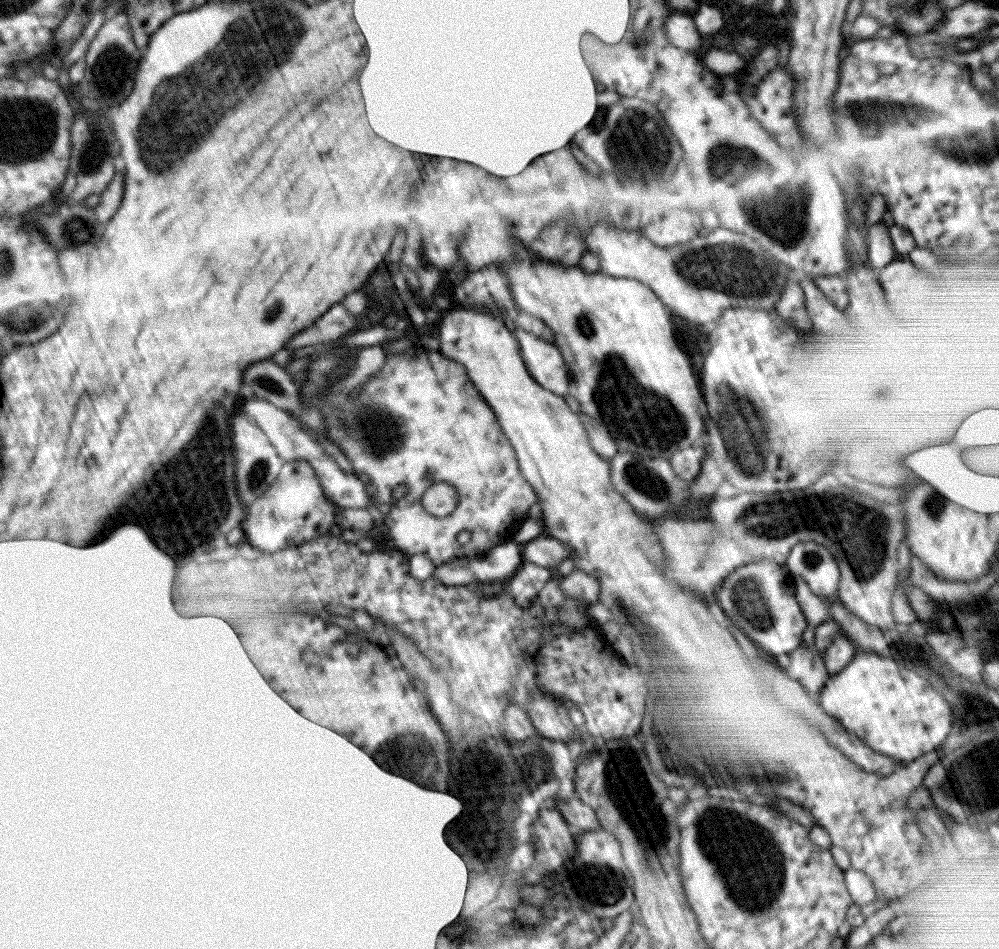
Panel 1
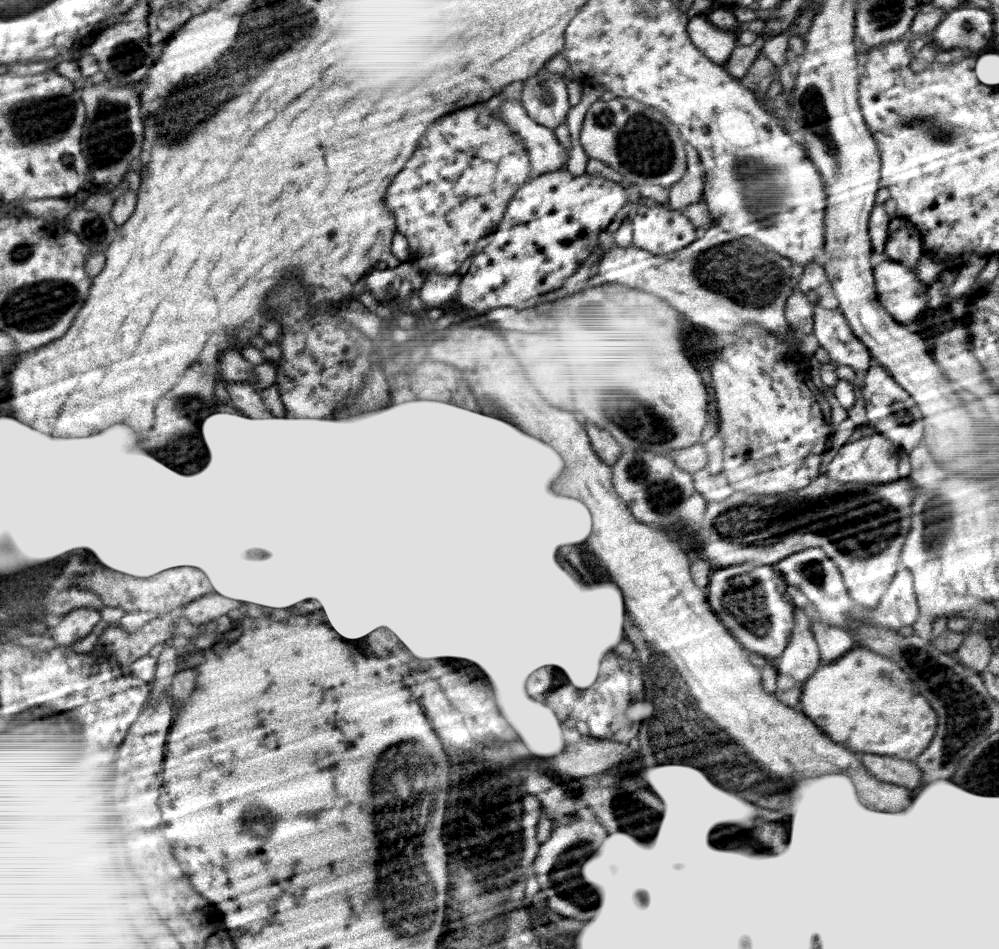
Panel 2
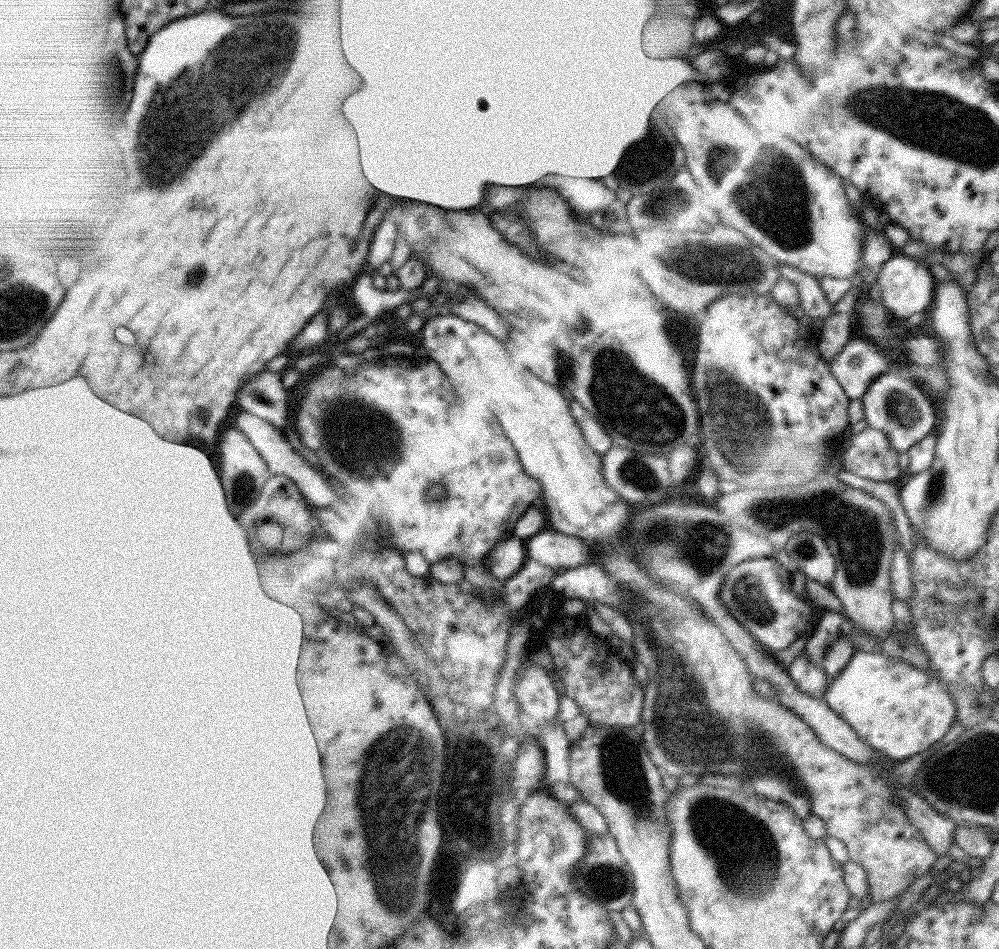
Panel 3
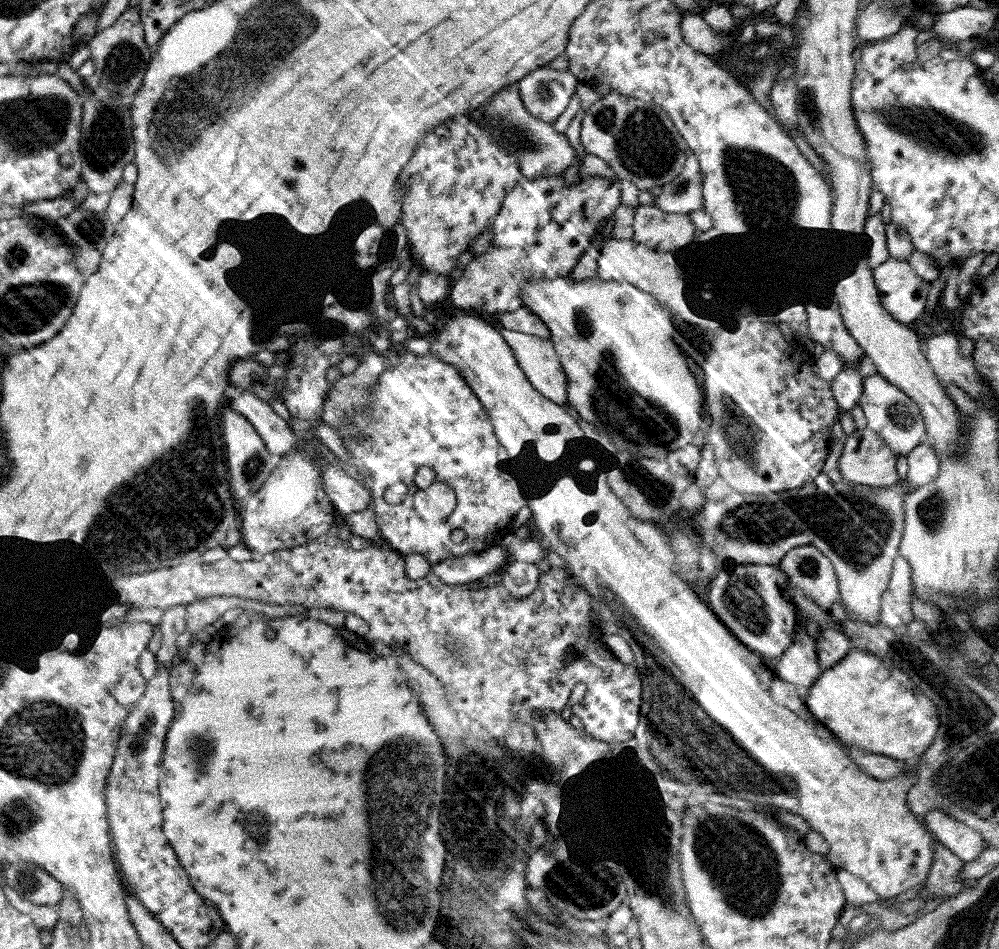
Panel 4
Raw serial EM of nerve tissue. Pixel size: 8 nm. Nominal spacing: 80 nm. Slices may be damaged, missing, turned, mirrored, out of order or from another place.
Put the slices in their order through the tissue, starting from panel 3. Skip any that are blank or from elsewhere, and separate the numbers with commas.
3, 1, 4, 2

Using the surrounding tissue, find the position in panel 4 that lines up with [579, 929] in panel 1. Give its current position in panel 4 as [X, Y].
[572, 930]

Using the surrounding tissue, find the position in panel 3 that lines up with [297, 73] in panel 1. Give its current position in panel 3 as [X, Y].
[297, 78]

